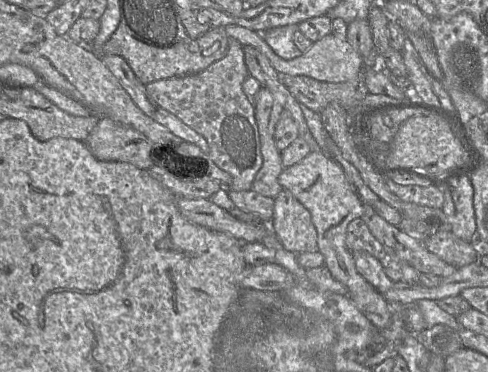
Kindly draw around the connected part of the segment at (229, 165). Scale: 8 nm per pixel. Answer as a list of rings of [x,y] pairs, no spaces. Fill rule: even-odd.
[[[230,38],[227,54],[205,70],[146,85],[147,94],[160,107],[205,137],[209,146],[206,157],[232,177],[230,185],[223,187],[234,191],[250,190],[263,162],[253,101],[243,90],[247,76],[243,46]]]

